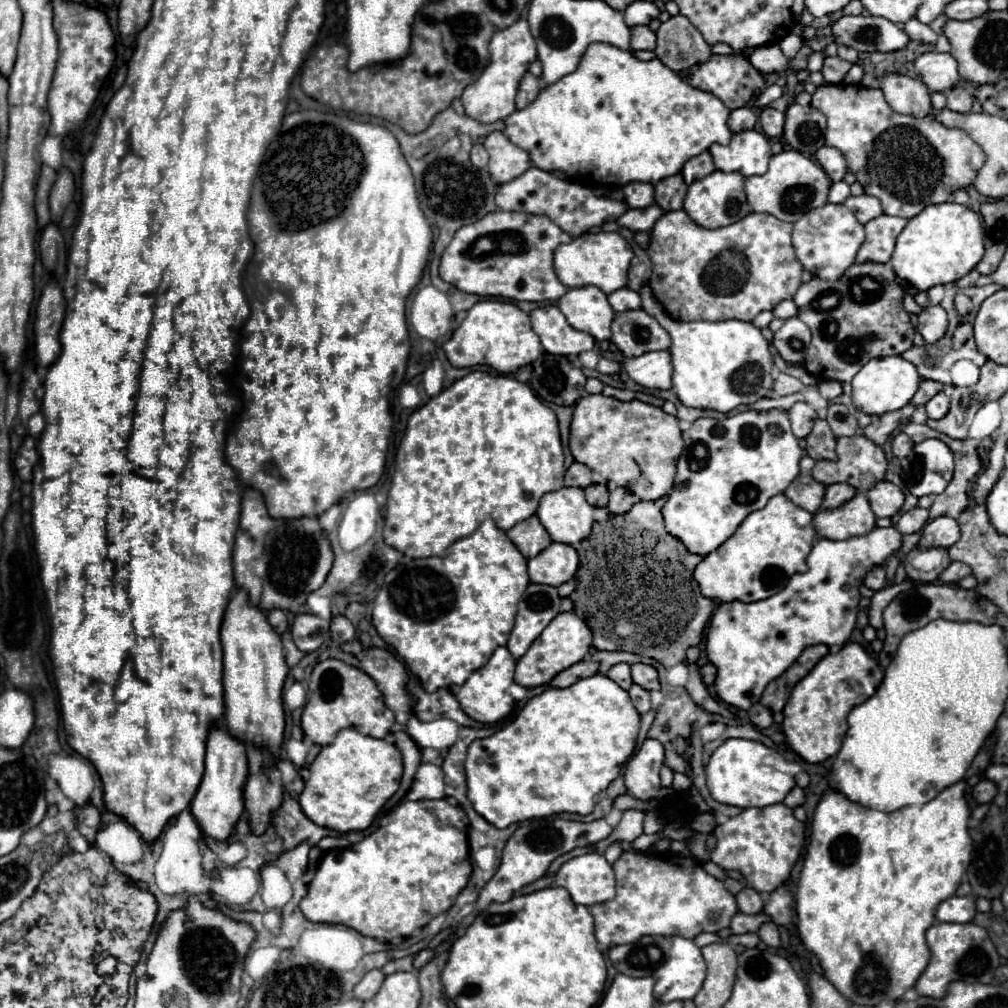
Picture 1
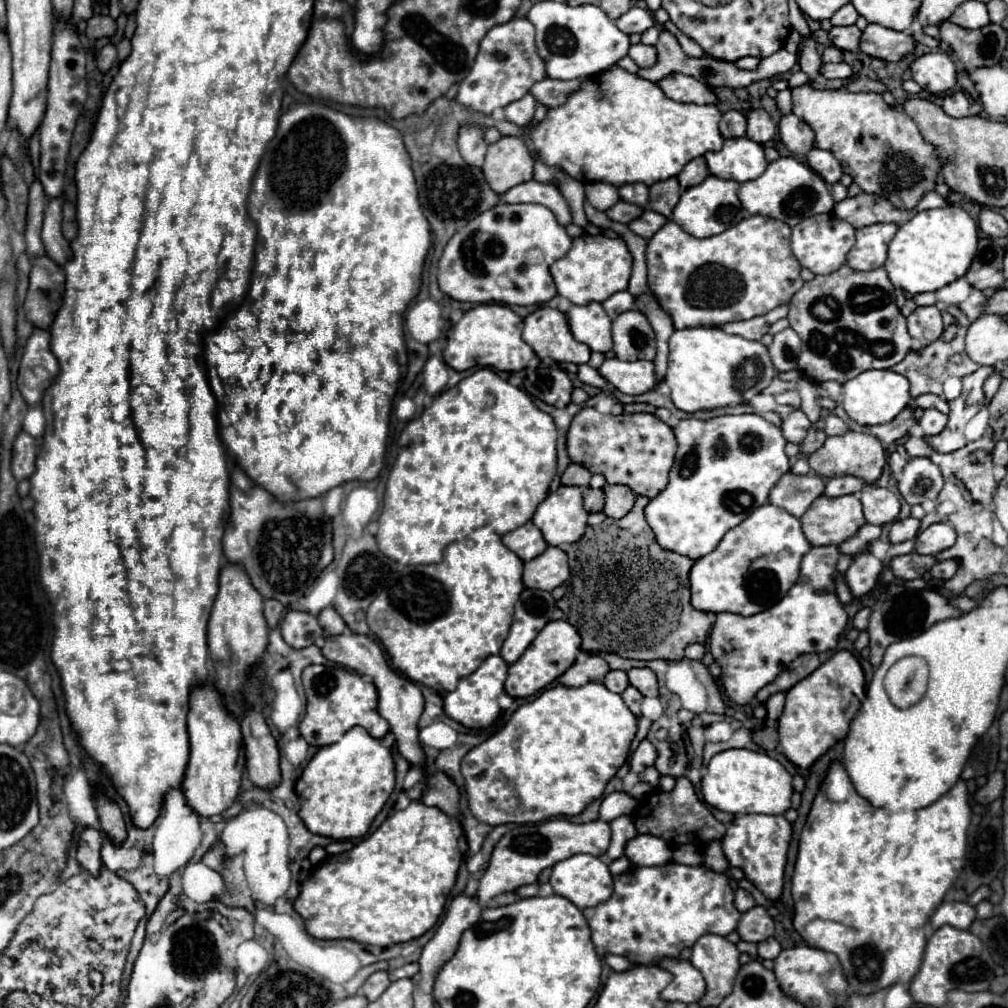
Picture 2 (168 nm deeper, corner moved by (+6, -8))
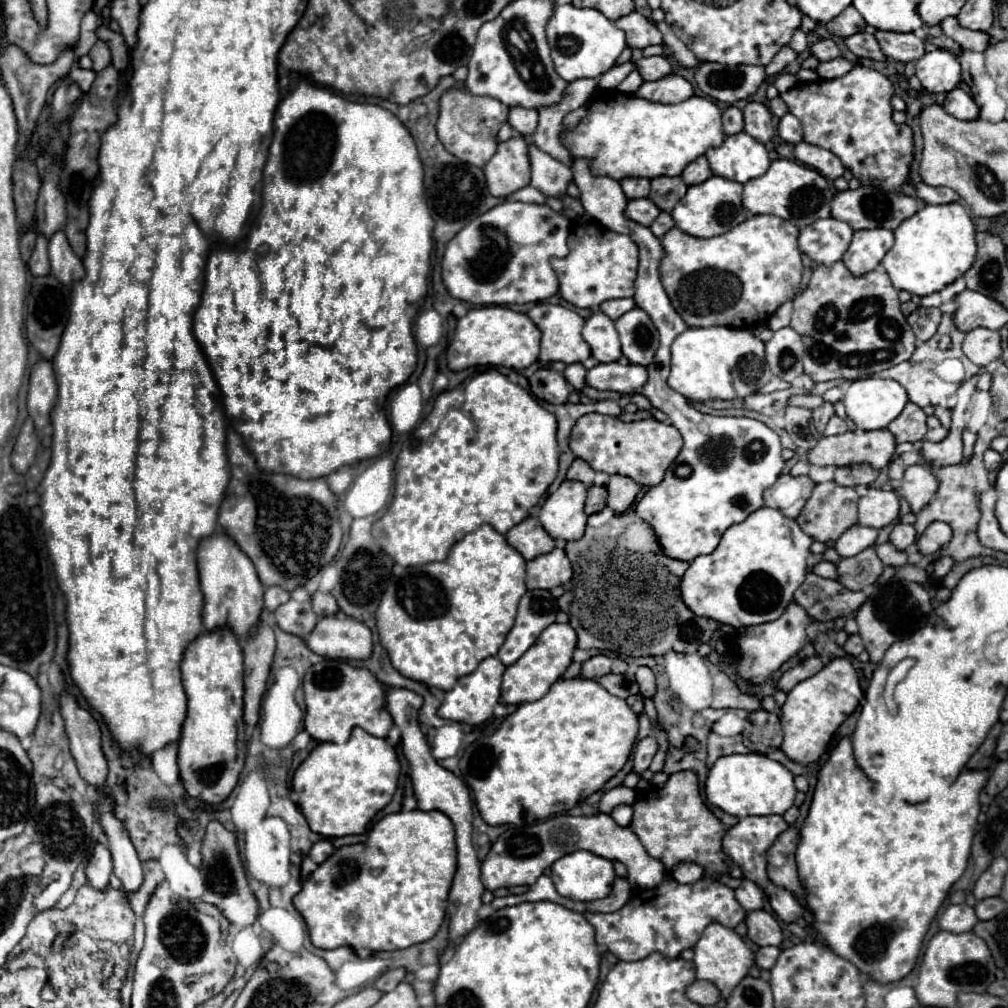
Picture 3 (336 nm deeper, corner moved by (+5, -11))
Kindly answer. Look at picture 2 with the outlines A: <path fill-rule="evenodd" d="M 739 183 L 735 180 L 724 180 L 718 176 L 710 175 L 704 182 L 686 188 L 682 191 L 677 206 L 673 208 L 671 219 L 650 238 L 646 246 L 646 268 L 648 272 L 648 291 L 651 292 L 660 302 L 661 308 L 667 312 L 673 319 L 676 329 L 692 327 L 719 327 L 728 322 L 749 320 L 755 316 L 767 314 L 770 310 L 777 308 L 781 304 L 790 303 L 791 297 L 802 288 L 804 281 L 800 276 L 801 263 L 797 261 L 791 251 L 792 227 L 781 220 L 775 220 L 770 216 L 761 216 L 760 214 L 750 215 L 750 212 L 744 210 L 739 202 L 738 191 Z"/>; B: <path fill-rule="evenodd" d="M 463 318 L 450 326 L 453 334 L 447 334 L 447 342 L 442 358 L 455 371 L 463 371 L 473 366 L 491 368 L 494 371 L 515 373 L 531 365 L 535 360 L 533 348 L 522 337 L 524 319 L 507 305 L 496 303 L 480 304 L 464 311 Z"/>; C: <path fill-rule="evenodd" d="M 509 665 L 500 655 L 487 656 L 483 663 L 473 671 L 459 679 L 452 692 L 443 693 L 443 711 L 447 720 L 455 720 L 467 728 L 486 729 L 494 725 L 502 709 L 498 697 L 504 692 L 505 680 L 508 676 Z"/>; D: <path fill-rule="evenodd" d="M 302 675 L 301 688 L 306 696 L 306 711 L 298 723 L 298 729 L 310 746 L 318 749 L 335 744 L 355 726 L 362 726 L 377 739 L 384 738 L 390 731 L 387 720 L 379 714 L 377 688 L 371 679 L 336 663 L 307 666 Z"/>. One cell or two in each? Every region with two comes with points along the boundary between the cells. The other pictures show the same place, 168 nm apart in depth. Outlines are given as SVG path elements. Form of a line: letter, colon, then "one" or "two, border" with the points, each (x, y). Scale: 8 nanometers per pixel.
A: two, border (749, 215), (723, 232), (702, 238), (692, 235), (672, 219), (669, 219)
B: one
C: one
D: one

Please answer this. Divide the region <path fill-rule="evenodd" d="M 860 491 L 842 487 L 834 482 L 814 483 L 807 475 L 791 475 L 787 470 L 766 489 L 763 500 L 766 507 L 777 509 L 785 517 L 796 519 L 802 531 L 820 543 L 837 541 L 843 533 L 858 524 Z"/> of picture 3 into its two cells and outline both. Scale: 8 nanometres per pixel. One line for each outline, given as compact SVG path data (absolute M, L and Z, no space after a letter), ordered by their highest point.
M786 470L764 491L764 504L777 509L785 517L797 519L816 485L807 475L795 476Z
M834 482L818 483L796 521L812 540L820 543L837 541L846 530L858 524L860 495L860 491L852 487L842 487Z

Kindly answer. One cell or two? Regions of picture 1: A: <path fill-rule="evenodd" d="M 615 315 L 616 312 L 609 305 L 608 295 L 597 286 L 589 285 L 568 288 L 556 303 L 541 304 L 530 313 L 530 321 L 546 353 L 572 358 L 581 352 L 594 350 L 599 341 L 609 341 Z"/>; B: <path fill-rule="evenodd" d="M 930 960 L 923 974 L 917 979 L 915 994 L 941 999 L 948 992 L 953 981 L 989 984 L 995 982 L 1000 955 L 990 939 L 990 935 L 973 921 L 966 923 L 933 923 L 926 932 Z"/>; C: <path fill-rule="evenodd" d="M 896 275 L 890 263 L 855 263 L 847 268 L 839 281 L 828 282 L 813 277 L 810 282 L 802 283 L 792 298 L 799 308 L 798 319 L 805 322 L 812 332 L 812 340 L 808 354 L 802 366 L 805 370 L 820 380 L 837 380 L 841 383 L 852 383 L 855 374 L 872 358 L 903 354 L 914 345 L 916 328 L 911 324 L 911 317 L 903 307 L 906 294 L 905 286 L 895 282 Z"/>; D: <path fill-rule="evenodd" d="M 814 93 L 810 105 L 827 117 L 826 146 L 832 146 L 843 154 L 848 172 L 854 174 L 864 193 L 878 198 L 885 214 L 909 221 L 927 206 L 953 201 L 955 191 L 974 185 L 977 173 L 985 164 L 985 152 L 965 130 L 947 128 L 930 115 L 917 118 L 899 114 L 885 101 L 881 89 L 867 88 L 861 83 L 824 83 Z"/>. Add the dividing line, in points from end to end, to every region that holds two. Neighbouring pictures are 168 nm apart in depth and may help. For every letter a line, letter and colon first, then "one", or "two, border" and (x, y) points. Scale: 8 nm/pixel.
A: two, border (556, 303), (555, 305), (564, 318), (573, 327), (586, 331), (597, 341)
B: one
C: one
D: one

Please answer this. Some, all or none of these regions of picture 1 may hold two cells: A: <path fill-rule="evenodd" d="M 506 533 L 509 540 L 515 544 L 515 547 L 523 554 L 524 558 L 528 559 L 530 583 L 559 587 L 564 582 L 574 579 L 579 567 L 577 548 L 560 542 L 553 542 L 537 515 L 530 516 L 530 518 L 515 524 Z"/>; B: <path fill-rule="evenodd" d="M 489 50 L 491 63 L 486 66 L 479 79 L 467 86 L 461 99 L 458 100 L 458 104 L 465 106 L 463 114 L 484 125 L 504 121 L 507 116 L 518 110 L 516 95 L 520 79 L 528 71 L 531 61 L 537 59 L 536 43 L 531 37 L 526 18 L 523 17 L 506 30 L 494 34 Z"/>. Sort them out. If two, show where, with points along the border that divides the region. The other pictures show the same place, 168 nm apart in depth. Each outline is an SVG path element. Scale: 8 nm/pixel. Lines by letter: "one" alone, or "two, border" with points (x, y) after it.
A: two, border (553, 542), (540, 551), (528, 559)
B: one

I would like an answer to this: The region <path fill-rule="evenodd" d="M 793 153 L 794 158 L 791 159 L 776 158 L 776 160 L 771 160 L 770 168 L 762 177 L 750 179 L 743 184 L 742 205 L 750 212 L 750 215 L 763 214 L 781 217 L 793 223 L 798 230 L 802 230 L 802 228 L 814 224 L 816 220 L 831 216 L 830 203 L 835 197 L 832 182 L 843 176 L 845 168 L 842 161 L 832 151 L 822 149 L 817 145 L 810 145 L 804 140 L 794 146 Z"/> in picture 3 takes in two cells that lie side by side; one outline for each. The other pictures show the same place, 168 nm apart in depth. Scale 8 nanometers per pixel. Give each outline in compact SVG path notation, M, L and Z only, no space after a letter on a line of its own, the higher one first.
M803 140L794 146L793 153L797 162L818 171L831 182L843 176L844 164L832 151L822 149L822 147L817 145L810 145L810 143L806 143Z
M794 158L771 160L770 168L762 177L743 184L742 205L753 214L774 215L793 223L798 230L814 224L814 221L831 216L830 203L835 190L830 180Z

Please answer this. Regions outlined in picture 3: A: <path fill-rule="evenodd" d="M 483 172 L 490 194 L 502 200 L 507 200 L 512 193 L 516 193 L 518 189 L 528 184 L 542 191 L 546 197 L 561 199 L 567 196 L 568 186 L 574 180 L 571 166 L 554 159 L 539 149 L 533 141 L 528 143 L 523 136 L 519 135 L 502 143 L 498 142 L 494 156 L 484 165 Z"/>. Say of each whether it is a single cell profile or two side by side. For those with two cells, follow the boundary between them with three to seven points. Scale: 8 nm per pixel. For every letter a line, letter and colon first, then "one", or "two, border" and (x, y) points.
A: two, border (529, 143), (527, 146), (530, 167), (529, 183)

